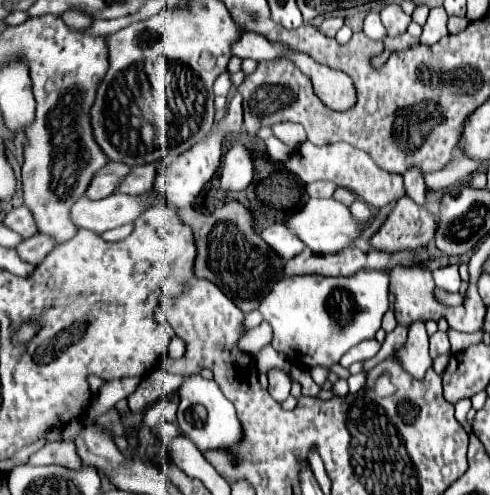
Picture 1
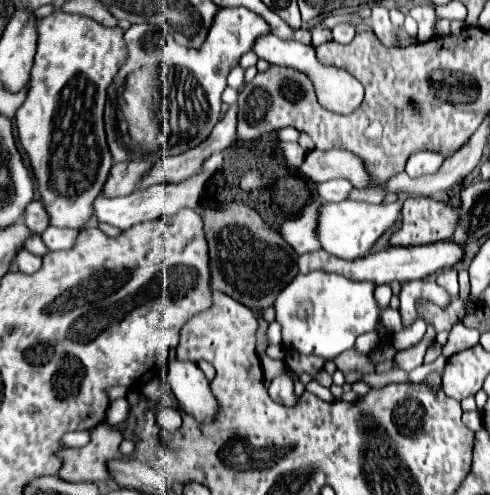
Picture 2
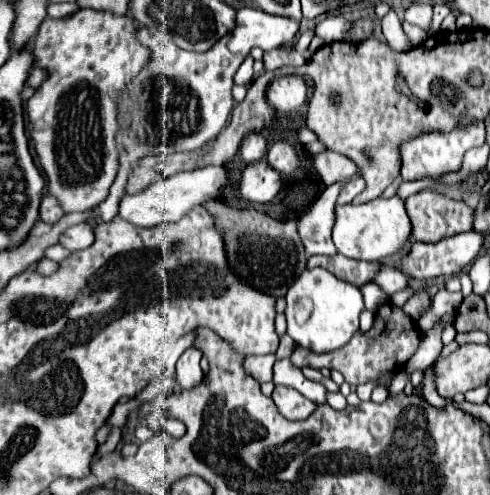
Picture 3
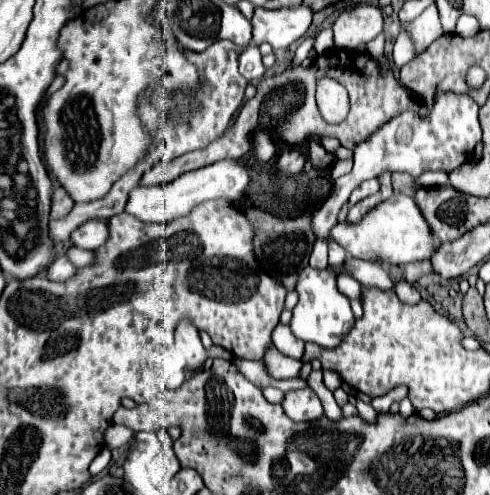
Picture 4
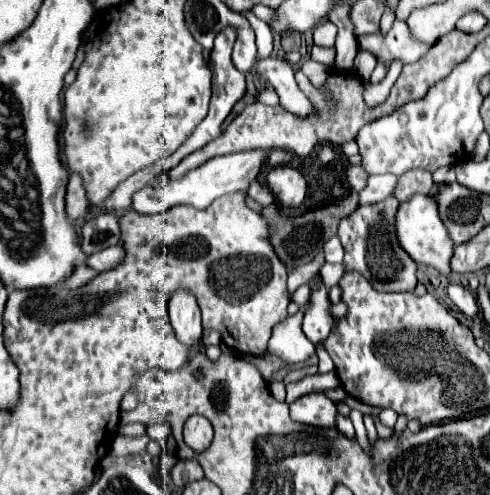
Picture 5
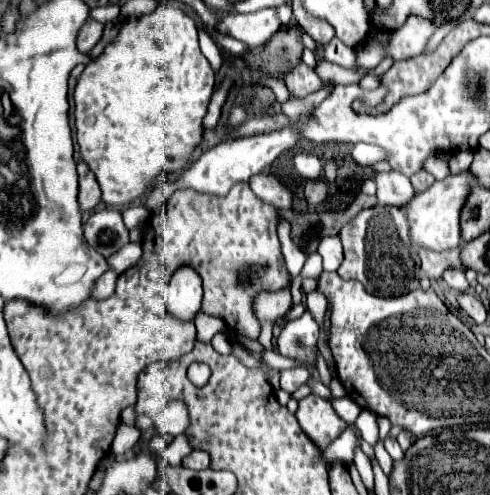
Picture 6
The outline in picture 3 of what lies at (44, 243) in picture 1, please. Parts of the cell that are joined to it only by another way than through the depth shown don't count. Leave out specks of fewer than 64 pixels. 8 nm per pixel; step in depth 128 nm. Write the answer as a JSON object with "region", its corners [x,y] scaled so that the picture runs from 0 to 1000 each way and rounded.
{"region":[[[171,448],[171,453],[155,453],[147,461],[139,461],[139,469],[131,469],[131,477],[122,477],[122,493],[135,497],[143,509],[155,505],[171,505],[192,489],[192,461],[188,453]]]}

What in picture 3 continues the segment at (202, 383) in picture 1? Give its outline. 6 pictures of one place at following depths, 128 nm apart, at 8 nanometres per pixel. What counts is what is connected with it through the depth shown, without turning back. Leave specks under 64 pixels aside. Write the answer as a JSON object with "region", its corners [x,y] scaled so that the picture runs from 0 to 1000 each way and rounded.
{"region":[[[388,699],[367,727],[359,731],[359,772],[371,784],[396,784],[400,776],[408,776],[408,768],[416,764],[416,752],[408,743],[408,727],[412,727],[412,707]]]}

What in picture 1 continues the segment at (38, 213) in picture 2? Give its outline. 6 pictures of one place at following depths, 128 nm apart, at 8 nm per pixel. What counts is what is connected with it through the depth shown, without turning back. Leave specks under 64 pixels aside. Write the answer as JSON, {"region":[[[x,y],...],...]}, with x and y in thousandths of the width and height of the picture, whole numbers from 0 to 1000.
{"region":[[[57,416],[24,420],[24,424],[12,432],[8,453],[12,453],[20,465],[37,469],[41,477],[49,477],[49,481],[69,477],[69,473],[78,469],[78,461],[73,461],[73,444],[65,440],[65,428],[61,428]]]}

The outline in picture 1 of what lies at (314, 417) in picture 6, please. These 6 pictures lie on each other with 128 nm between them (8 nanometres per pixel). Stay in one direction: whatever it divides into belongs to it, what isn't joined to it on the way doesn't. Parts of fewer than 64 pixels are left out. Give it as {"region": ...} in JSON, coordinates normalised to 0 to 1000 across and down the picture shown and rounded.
{"region":[[[551,747],[547,752],[547,768],[551,768],[551,800],[563,812],[580,812],[592,800],[592,764],[584,760],[584,752],[576,747]]]}

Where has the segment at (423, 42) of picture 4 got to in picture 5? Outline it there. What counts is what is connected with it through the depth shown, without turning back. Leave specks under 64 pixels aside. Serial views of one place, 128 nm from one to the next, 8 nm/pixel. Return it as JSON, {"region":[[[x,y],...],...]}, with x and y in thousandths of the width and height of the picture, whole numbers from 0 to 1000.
{"region":[[[808,40],[792,69],[780,69],[771,61],[761,69],[733,75],[731,101],[757,105],[771,125],[792,133],[804,121],[820,121],[820,129],[845,125],[873,101],[873,93],[857,93],[853,85],[845,85],[837,77],[833,53],[816,40]]]}

